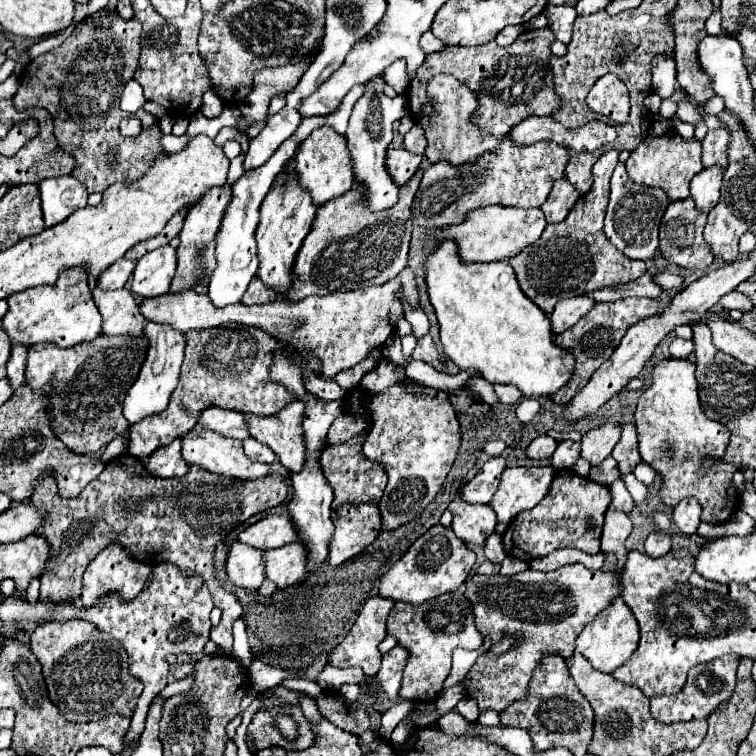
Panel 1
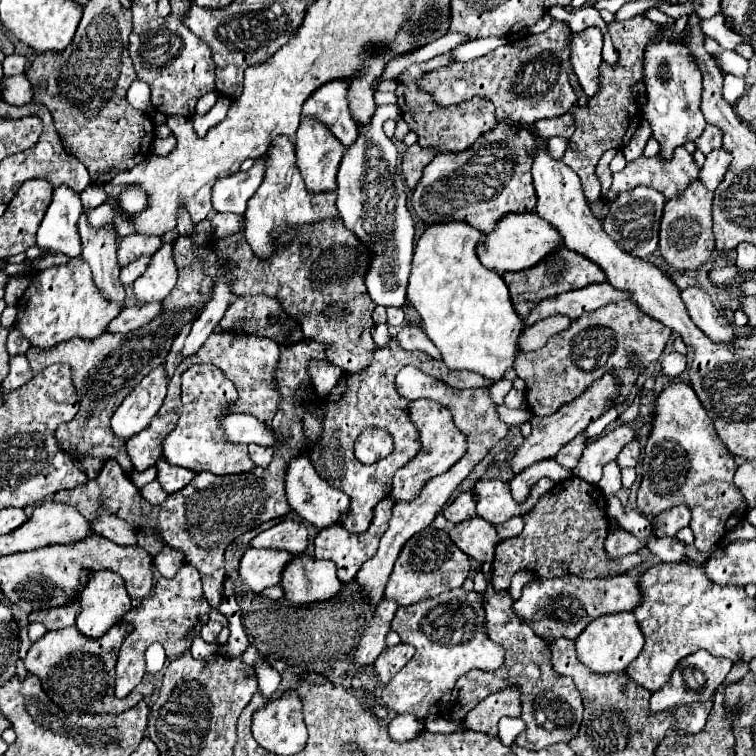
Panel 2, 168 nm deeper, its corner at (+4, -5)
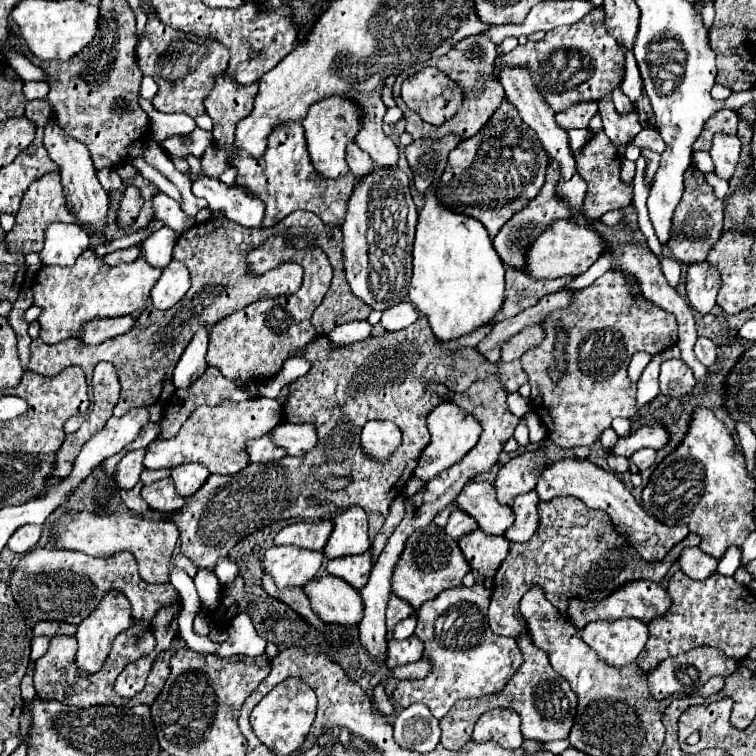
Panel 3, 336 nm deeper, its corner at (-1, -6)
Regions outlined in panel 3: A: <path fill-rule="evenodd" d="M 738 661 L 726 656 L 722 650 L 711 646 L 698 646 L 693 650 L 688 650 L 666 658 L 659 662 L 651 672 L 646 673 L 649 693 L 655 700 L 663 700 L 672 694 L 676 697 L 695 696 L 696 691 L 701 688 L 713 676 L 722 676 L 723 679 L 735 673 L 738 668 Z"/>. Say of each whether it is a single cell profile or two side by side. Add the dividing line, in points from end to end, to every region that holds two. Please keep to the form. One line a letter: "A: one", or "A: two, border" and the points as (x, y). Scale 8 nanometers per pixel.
A: one

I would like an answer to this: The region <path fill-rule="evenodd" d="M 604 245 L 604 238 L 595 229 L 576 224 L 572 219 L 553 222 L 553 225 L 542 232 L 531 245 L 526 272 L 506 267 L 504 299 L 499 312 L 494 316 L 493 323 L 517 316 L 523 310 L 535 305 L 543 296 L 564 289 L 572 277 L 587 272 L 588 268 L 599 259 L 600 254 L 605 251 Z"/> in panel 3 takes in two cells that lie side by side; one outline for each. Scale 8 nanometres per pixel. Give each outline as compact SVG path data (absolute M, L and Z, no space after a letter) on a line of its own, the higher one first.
M572 219L553 222L535 240L528 251L526 274L538 279L559 279L580 276L603 254L604 238L598 231L576 224Z
M506 267L504 277L504 299L499 312L494 316L493 323L517 316L523 310L535 305L543 296L561 291L572 280L572 276L559 279L533 278L529 277L526 272L520 272L520 270L510 267Z

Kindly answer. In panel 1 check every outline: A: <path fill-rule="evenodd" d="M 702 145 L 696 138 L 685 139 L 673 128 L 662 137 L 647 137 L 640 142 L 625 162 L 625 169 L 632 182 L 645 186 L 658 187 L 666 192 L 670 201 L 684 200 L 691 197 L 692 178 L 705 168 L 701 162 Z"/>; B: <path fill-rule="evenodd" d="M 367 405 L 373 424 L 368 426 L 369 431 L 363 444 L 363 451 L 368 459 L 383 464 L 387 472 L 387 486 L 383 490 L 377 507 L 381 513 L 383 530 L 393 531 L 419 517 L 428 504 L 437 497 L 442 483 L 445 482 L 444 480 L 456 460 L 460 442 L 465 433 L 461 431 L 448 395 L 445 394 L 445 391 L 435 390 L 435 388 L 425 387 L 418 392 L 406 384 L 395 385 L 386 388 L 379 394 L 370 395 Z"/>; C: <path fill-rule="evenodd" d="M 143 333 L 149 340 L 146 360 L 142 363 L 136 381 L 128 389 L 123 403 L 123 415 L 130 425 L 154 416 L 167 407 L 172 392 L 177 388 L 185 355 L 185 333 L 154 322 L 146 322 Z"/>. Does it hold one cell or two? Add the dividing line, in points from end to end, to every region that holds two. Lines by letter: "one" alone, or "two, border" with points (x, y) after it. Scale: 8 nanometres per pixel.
A: one
B: one
C: one

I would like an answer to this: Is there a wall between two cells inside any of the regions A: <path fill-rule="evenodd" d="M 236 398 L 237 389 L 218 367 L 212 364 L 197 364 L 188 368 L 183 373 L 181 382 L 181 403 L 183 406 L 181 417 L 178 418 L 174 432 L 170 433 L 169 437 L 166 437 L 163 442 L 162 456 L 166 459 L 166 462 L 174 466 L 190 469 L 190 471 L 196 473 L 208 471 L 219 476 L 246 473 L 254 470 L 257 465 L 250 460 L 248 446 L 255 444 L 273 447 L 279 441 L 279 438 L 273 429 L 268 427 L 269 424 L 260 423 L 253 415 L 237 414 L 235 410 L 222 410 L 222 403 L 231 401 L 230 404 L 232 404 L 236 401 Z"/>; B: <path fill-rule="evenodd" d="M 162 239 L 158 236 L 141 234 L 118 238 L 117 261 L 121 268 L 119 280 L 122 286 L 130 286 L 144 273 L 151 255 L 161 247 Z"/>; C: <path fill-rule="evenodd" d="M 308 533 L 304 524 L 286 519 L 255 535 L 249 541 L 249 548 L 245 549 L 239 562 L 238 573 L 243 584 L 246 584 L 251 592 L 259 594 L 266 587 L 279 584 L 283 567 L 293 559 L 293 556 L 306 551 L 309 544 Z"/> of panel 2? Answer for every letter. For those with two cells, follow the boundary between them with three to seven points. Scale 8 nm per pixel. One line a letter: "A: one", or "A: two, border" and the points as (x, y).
A: two, border (228, 412), (218, 420), (221, 431), (228, 441), (247, 446)
B: two, border (149, 257), (140, 256), (121, 267)
C: two, border (249, 548), (276, 548), (290, 552), (293, 555)

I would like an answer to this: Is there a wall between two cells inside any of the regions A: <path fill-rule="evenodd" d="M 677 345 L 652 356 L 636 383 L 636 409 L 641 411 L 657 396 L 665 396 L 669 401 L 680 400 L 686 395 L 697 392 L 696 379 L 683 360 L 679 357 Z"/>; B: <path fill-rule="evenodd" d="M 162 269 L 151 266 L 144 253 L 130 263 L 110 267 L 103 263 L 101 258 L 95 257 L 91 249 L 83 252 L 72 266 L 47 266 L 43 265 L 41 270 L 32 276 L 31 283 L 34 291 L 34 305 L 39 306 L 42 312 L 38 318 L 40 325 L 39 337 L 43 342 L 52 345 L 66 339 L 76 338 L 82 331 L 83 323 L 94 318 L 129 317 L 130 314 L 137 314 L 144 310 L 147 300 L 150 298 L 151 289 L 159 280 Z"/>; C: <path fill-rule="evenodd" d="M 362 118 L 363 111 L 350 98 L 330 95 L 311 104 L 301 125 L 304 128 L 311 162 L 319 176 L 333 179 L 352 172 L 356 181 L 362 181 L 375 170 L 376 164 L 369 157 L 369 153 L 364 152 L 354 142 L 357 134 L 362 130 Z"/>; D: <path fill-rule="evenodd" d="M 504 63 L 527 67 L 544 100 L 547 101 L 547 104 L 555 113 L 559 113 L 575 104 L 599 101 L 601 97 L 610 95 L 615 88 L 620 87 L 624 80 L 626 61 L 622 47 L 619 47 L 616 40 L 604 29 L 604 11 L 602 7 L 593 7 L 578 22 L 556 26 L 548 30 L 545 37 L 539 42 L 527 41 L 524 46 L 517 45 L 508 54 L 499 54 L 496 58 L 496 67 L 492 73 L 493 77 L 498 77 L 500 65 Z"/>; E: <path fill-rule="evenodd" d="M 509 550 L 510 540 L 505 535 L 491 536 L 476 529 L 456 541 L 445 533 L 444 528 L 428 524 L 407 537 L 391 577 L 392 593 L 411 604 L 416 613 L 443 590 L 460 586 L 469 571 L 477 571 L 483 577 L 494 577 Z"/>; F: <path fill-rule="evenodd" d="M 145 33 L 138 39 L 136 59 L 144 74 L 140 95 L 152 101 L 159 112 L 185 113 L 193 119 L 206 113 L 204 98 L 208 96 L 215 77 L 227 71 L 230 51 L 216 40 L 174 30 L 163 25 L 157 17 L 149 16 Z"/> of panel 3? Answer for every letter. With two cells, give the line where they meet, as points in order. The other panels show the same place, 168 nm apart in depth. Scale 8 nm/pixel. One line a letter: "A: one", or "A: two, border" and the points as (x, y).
A: two, border (678, 358), (666, 359), (659, 367), (658, 388), (660, 395)
B: one
C: two, border (353, 141), (345, 149), (345, 161), (350, 171)
D: one
E: two, border (458, 541), (457, 545), (471, 570)
F: two, border (144, 75), (148, 75), (157, 86), (152, 101)

